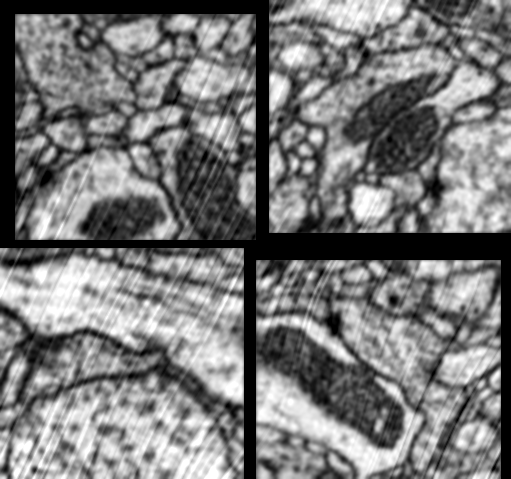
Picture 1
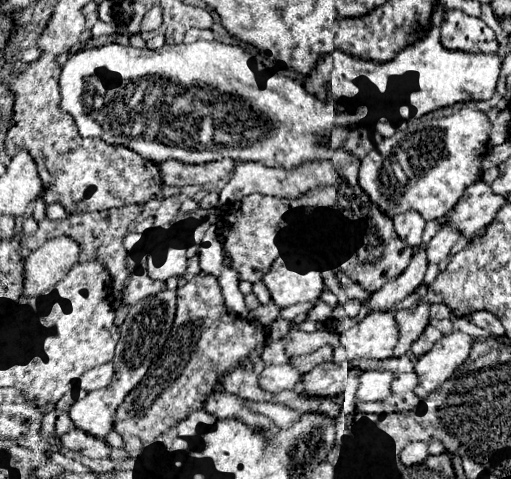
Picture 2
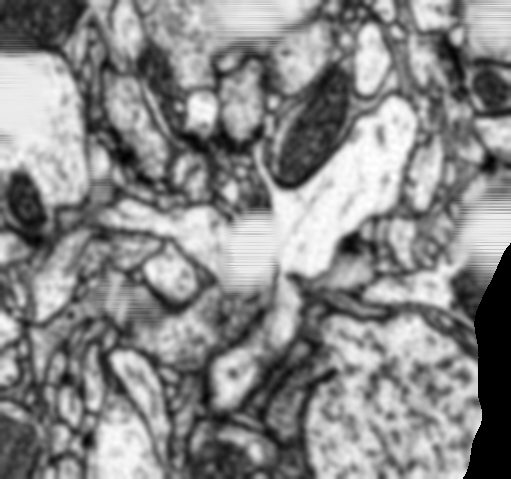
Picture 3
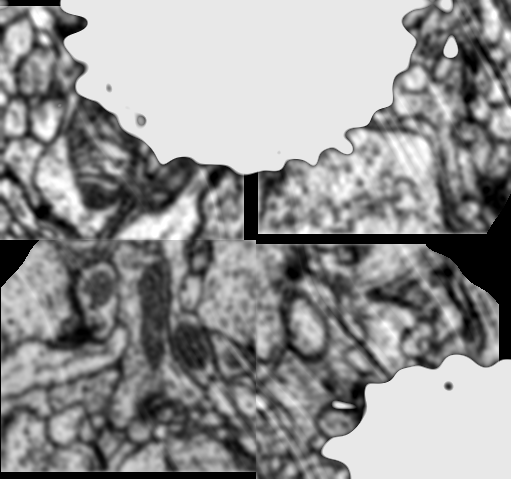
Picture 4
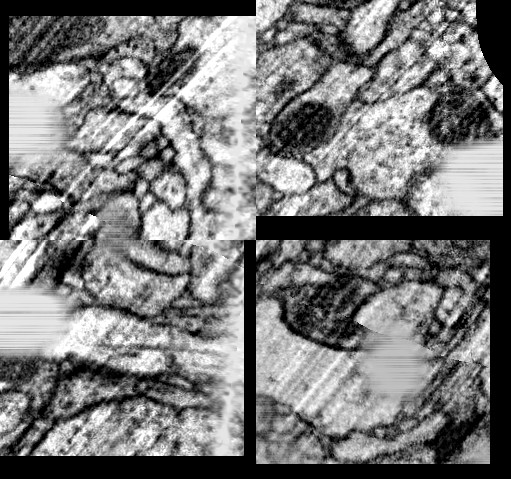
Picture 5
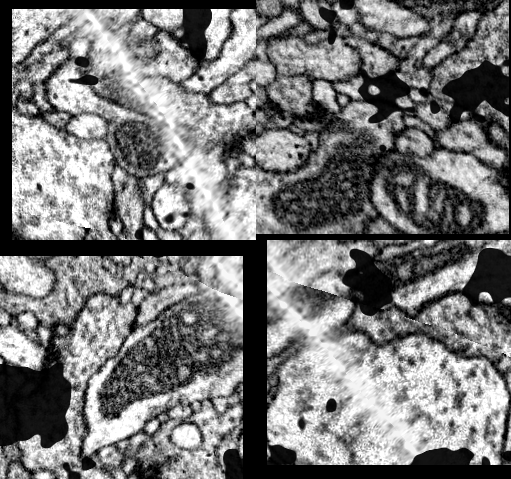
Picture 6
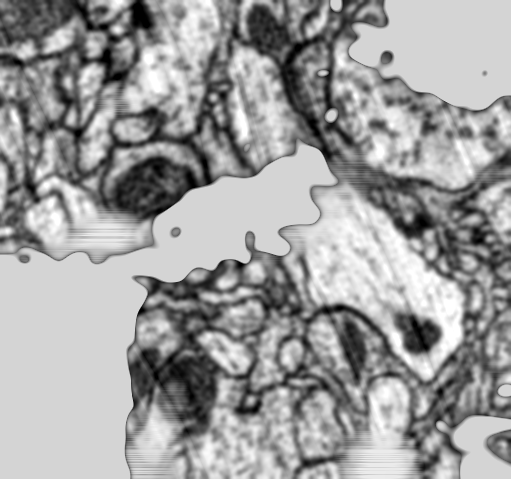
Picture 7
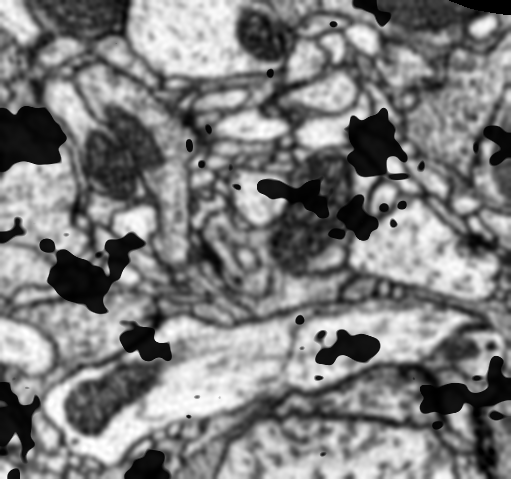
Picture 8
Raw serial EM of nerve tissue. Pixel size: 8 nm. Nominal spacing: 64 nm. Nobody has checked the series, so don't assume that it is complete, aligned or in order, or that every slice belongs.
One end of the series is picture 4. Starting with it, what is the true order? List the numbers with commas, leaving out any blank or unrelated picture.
4, 6, 2, 1, 8, 7, 5, 3

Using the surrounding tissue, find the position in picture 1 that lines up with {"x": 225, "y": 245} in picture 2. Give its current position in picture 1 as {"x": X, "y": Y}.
{"x": 315, "y": 208}

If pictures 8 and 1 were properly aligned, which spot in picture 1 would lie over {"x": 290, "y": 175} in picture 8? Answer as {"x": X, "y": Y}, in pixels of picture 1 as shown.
{"x": 233, "y": 175}

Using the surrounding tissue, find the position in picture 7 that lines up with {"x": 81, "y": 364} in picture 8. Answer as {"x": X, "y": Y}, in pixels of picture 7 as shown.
{"x": 386, "y": 355}

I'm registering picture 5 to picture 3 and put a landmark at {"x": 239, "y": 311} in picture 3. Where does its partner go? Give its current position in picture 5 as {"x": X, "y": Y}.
{"x": 168, "y": 320}

